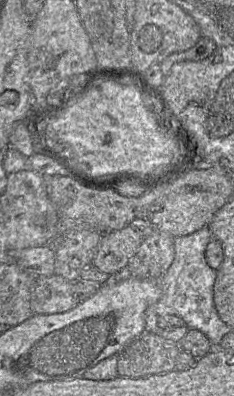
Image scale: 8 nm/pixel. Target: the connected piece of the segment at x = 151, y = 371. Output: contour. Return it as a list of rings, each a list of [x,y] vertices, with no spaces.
[[[144,332],[118,354],[118,376],[141,378],[175,370],[181,350],[179,343],[153,332]]]

